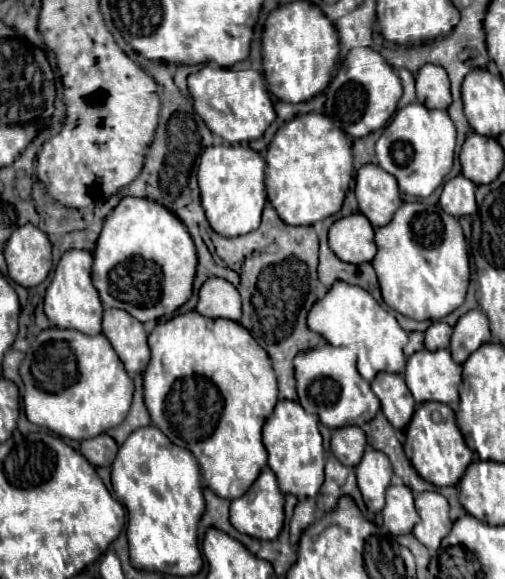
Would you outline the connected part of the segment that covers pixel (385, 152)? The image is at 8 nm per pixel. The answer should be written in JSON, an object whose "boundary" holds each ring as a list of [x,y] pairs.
{"boundary":[[[419,101],[399,109],[383,129],[377,145],[377,165],[397,177],[399,187],[407,195],[429,197],[453,167],[455,127],[447,111],[427,109]]]}

